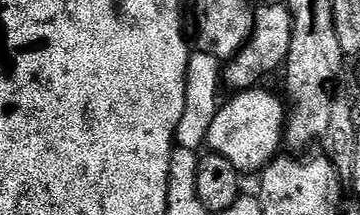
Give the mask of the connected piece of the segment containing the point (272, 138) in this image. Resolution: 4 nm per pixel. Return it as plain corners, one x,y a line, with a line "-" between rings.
261,90
236,92
230,103
229,100
222,102
215,121
211,121
211,133
207,140
208,150
212,154
227,157
227,161
231,161
231,165
235,165
235,169
242,173
264,171
278,158
282,150
281,143
283,147
283,140
287,135
287,107
282,96

